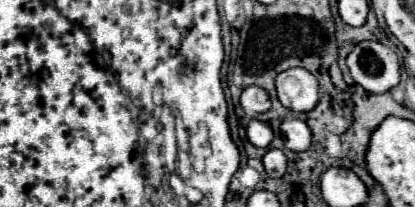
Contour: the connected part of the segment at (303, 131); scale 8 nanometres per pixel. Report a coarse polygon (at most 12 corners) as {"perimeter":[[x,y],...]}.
{"perimeter":[[285,119],[281,133],[285,147],[305,151],[311,131],[301,119]]}

